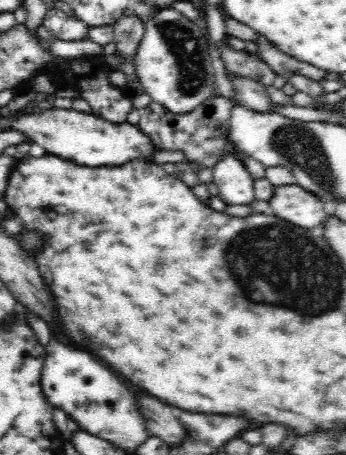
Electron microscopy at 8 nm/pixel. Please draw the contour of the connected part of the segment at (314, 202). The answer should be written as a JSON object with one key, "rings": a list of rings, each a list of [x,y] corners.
{"rings":[[[275,185],[273,195],[267,201],[269,213],[273,217],[291,221],[303,229],[313,229],[323,225],[323,221],[329,217],[323,211],[323,205],[325,201],[321,201],[317,195],[305,191],[299,185],[287,185],[287,187]]]}

